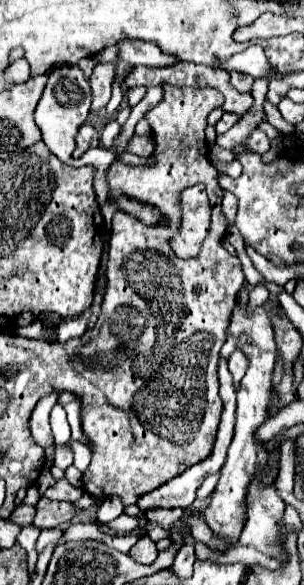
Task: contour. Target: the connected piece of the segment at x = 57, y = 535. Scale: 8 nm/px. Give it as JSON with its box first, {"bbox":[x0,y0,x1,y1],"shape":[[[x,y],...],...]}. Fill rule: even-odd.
{"bbox":[37,529,61,553],"shape":[[[43,529],[39,539],[37,539],[37,553],[41,553],[41,549],[45,549],[51,543],[57,543],[61,539],[61,529]]]}

